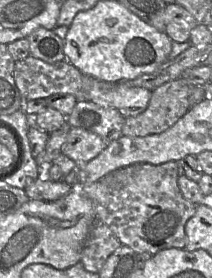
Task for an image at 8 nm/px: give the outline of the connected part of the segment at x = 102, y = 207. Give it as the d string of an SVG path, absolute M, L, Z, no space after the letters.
M175 161L159 165L138 163L114 170L79 188L92 201L96 219L107 225L122 245L136 253L155 254L163 249L185 249L187 244L185 224L196 213L196 205L183 197L177 182L180 174L180 164Z

